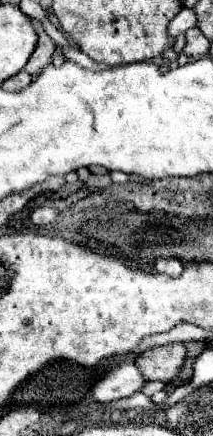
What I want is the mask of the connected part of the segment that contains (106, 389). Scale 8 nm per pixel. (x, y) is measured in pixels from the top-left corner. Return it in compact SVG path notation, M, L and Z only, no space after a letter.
M122 361L122 365L114 365L94 387L92 395L100 403L110 403L122 397L130 397L140 391L144 385L142 373L136 369L132 361Z

